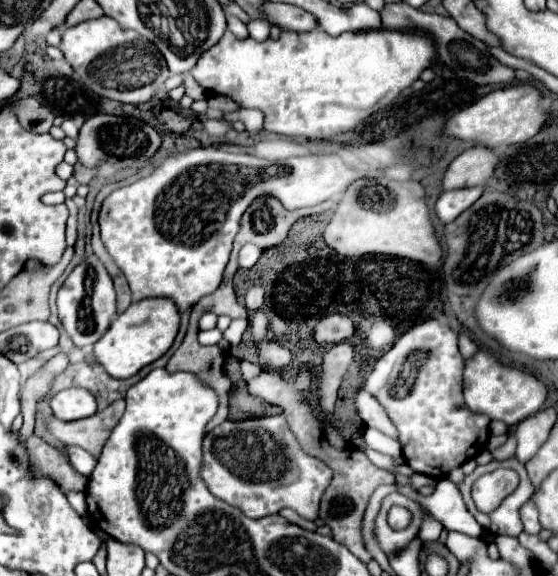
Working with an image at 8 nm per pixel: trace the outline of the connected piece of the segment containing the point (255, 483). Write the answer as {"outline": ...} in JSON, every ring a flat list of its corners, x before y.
{"outline":[[273,415,245,421,225,421,211,433,207,433,203,439,201,479,215,497,223,499,233,507,239,507,251,519,267,517,279,513,283,507,289,507,297,511,301,517,313,521,319,513,319,499,331,481,331,469,323,461,303,453,297,439,289,431,285,417]]}

